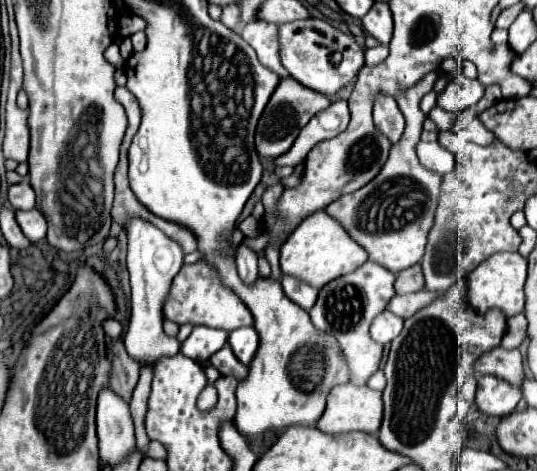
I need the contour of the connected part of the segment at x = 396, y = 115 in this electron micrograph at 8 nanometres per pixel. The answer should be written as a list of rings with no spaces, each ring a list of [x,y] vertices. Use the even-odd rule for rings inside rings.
[[[386,93],[374,95],[374,123],[392,143],[398,143],[404,133],[404,115],[398,103],[394,103],[394,99]]]

